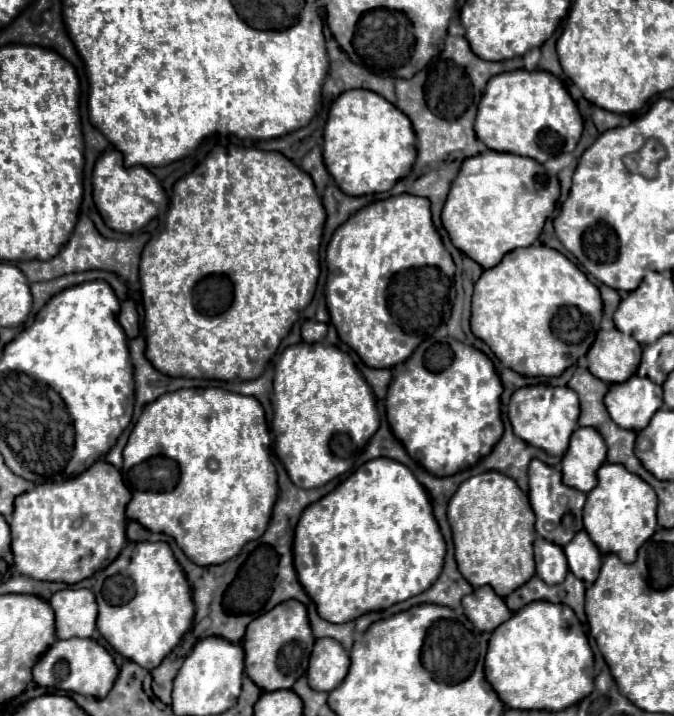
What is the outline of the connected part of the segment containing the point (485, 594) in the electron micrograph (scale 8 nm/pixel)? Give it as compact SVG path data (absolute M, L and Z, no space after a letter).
M490 586L476 588L472 594L462 598L462 606L468 620L482 632L496 630L502 622L506 622L512 616L504 598L494 594Z

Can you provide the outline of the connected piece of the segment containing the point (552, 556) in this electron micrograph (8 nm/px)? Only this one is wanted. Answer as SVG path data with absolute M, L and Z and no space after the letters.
M540 536L534 542L534 560L536 560L536 574L550 586L560 584L568 574L568 562L562 548Z

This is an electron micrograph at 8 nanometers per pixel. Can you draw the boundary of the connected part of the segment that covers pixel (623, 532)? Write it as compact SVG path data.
M602 464L598 470L598 484L588 492L584 506L584 528L590 540L602 550L602 554L618 554L626 564L634 562L638 548L656 530L656 494L650 484L646 484L636 474L628 472L622 464Z

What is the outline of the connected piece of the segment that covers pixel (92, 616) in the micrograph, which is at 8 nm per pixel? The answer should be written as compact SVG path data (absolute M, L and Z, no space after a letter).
M64 588L52 594L58 638L90 638L96 630L98 606L88 588Z

